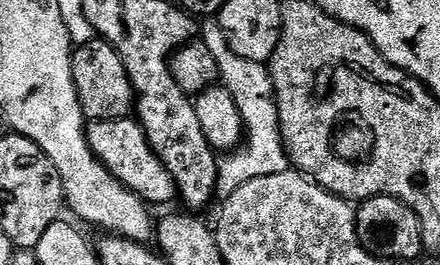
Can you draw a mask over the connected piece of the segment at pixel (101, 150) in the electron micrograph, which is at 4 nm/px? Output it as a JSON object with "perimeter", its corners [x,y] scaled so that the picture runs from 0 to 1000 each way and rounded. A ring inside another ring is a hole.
{"perimeter":[[[305,445],[211,457],[195,468],[198,536],[243,642],[289,713],[302,717],[341,777],[366,774],[398,751],[398,683],[373,615],[345,566],[323,472]]]}

